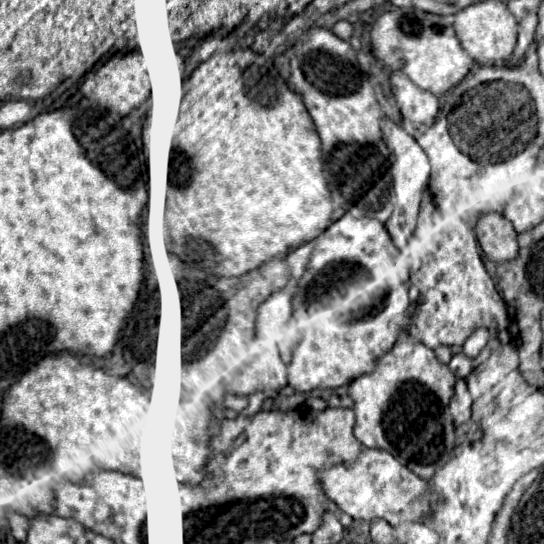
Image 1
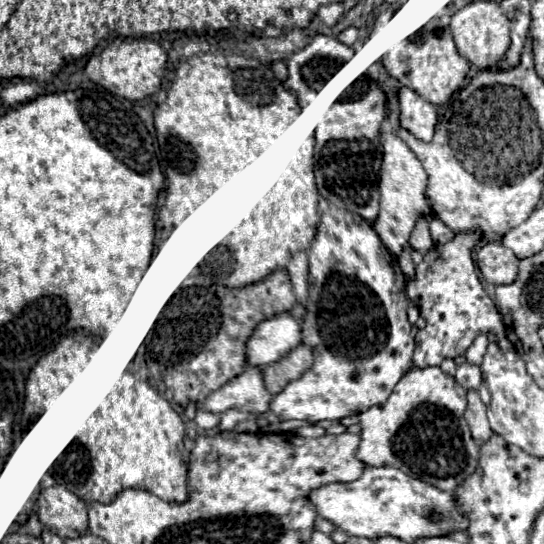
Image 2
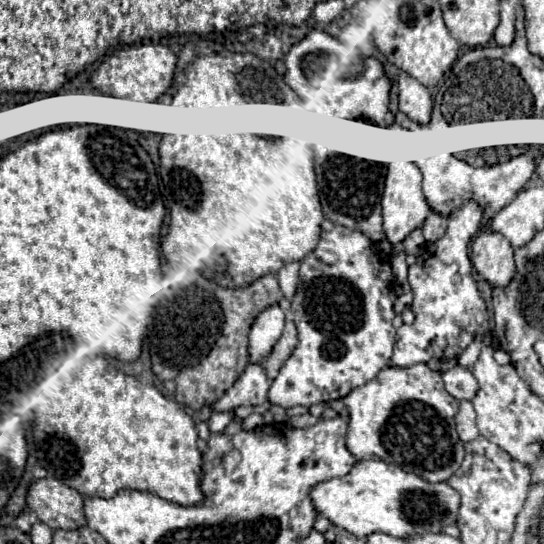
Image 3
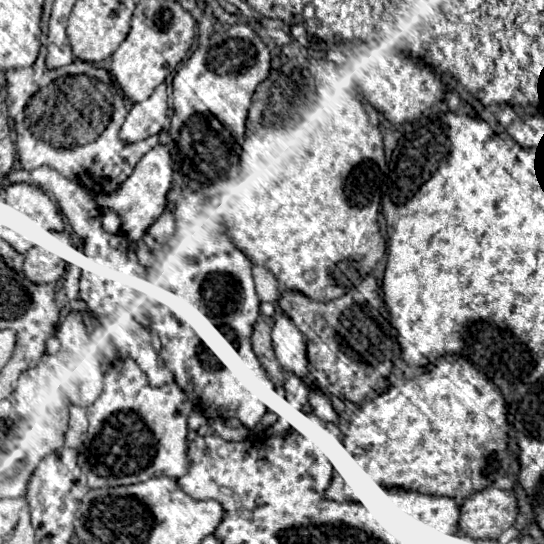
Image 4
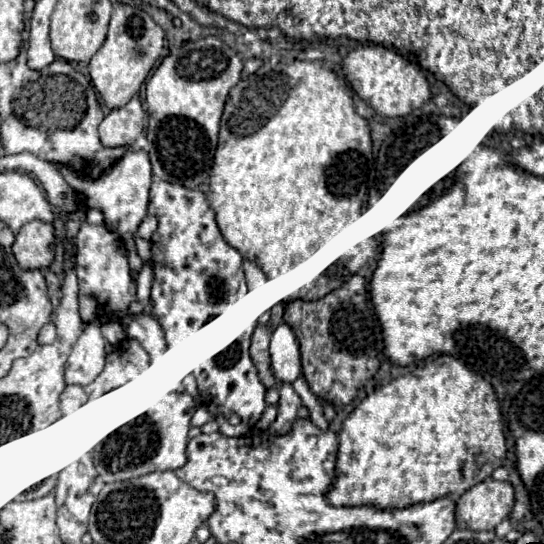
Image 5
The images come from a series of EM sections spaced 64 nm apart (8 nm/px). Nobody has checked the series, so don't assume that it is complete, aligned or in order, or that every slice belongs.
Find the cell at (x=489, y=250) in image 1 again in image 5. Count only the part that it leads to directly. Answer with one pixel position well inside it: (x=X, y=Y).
(x=34, y=245)

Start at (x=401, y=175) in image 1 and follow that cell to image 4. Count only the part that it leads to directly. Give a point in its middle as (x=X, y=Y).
(x=140, y=199)

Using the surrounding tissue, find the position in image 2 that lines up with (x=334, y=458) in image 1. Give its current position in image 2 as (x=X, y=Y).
(x=325, y=476)

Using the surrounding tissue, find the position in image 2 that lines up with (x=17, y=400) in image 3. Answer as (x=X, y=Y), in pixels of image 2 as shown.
(x=13, y=370)

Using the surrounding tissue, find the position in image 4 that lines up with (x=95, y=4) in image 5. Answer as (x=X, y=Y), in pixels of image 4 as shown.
(x=118, y=3)

